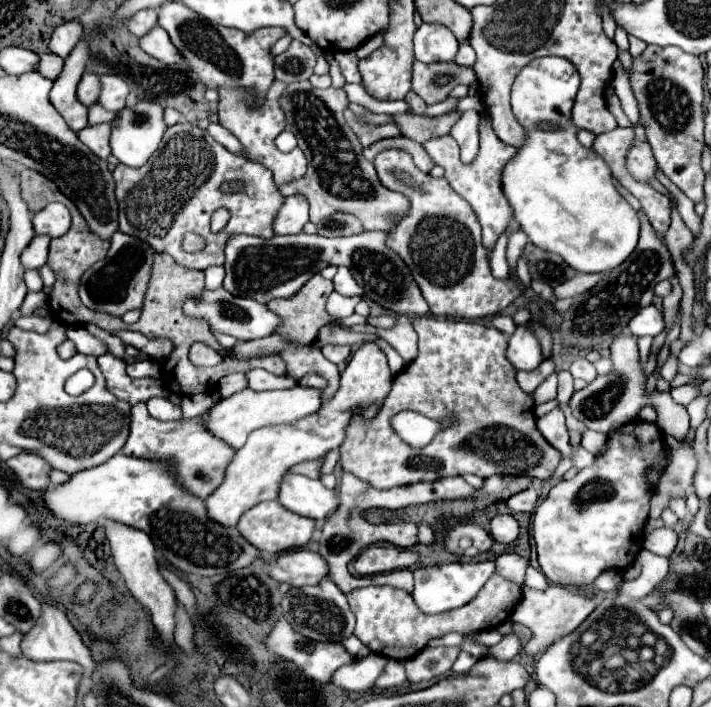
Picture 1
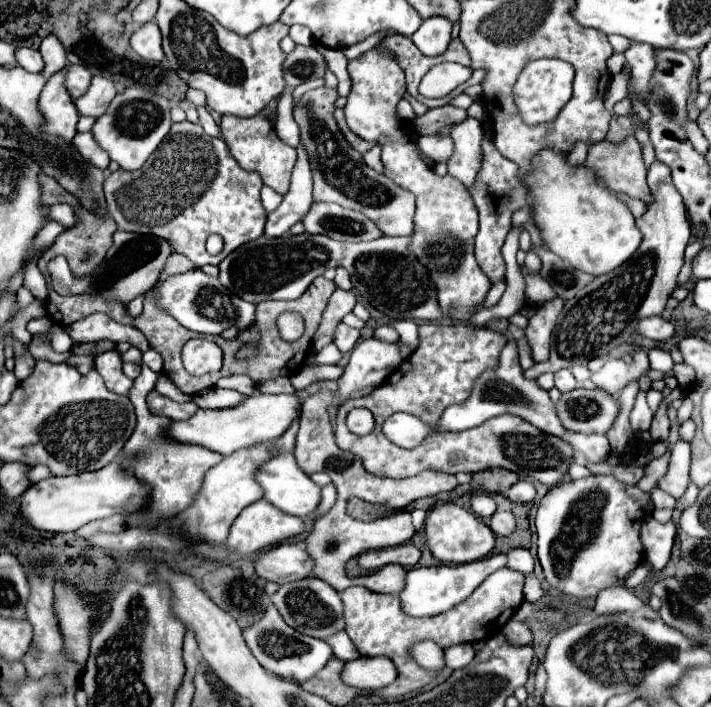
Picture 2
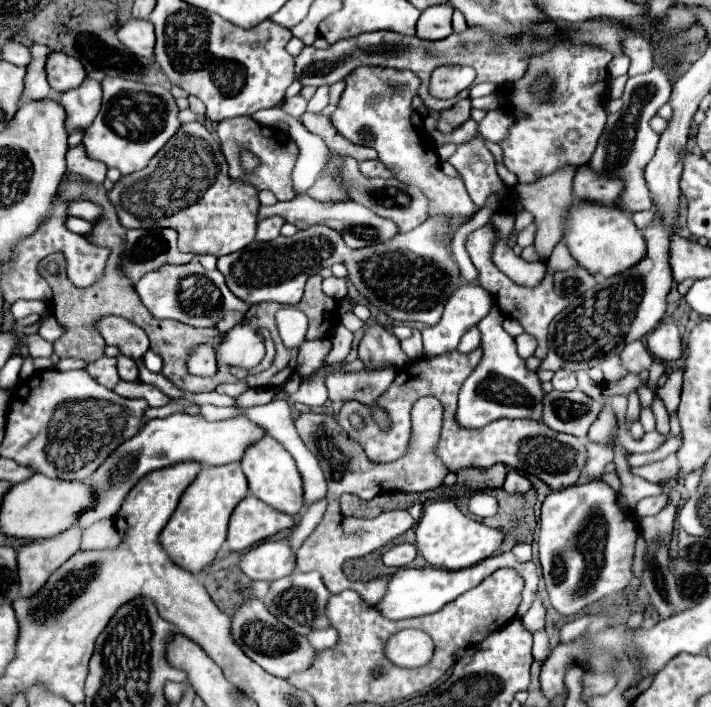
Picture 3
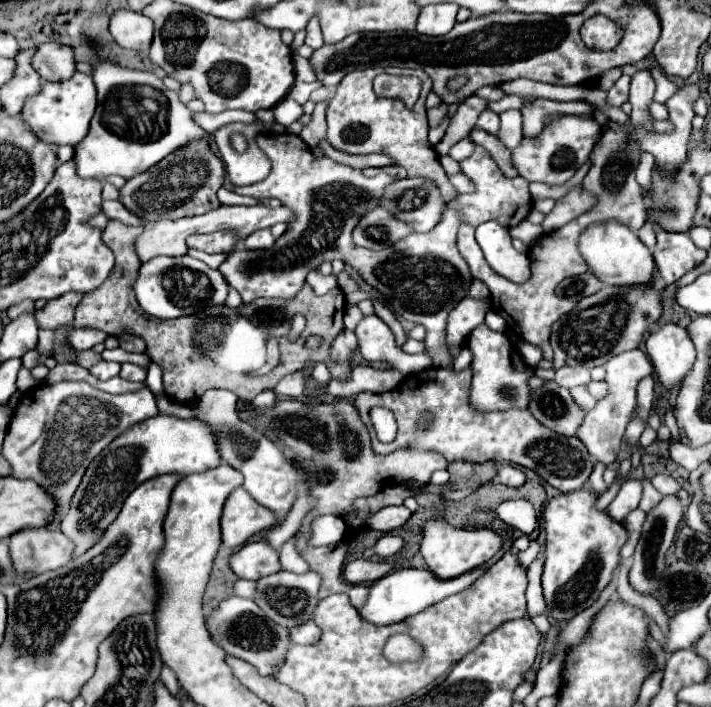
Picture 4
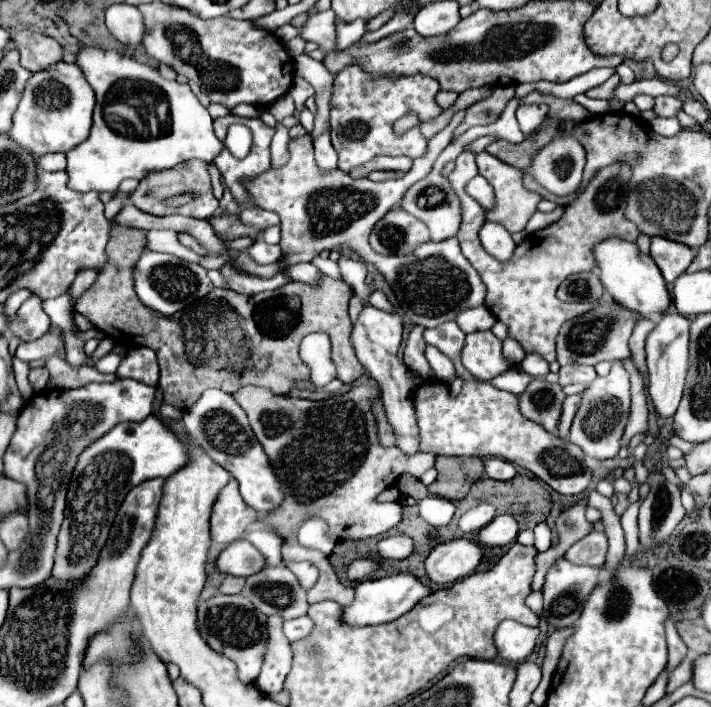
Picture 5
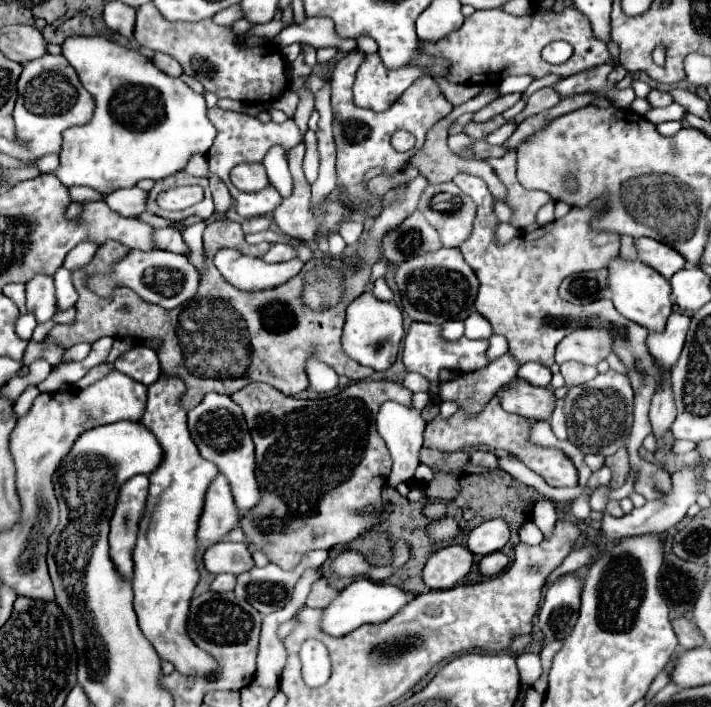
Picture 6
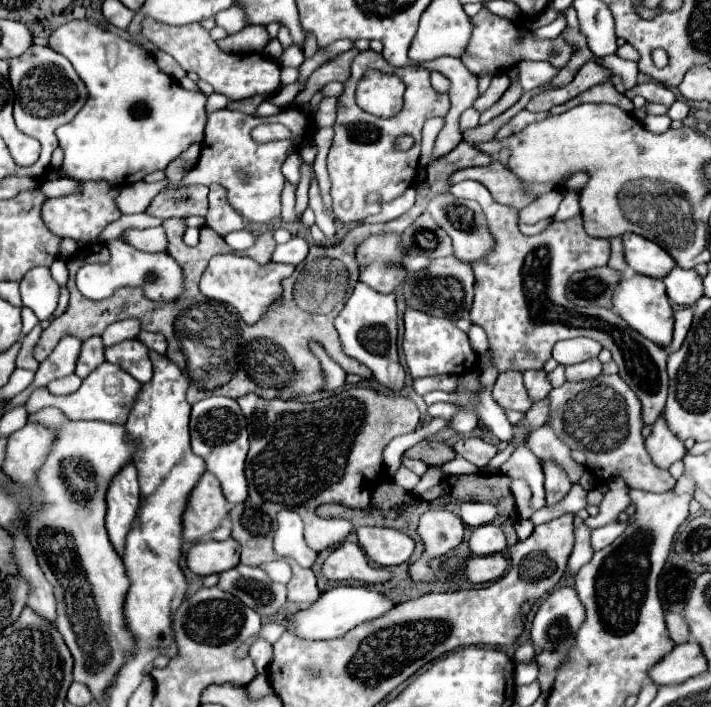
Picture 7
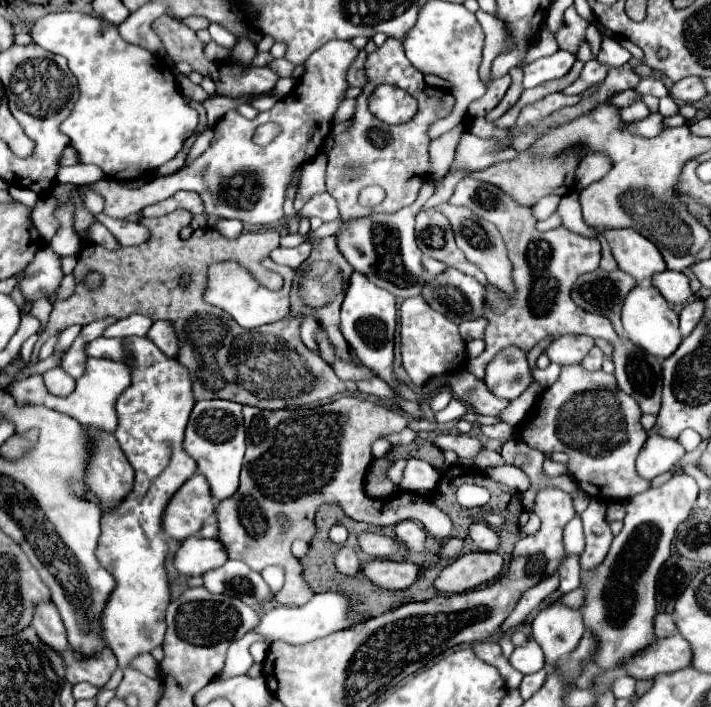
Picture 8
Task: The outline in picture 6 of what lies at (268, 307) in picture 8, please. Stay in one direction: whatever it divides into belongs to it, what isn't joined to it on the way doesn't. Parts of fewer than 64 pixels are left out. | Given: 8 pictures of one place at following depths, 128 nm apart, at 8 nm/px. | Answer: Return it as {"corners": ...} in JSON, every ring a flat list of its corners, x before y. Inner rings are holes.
{"corners":[[218,250,214,256,214,266,220,270,222,278,242,292,260,292,276,288,296,276,304,262,292,258,280,264,268,264,260,258,244,256,236,250]]}

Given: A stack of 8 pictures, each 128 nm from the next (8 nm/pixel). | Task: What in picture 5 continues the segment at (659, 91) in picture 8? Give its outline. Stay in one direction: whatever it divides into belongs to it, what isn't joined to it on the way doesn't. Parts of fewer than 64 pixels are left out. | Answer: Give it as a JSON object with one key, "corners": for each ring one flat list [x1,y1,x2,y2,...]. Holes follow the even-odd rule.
{"corners":[[658,96,654,110,658,116,674,116,678,110,682,108,682,102,678,98,666,98,666,96]]}

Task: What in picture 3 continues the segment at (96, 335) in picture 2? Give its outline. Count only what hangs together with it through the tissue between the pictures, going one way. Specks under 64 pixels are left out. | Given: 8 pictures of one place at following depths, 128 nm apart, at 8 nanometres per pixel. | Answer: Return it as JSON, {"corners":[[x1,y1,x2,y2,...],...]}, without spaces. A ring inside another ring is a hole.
{"corners":[[106,316,98,322,98,330,108,346,118,346,120,352,128,358,138,360,148,350,148,336,140,328,136,328,136,324,124,318]]}

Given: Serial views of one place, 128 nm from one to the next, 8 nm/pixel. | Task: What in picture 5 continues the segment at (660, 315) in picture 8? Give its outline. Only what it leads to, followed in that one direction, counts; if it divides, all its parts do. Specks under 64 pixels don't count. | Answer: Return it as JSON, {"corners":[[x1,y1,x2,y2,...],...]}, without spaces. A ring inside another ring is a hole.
{"corners":[[608,238,594,248,594,256,600,266,600,280,616,304,644,318,656,318,668,310,672,300,666,288,666,280,660,274,660,268,654,264,654,260,648,254,640,254,634,242]]}

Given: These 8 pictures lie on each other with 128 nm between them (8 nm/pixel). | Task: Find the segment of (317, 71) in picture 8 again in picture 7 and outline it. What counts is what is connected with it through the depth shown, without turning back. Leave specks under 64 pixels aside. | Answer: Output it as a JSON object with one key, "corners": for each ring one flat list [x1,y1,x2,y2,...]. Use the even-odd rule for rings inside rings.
{"corners":[[288,106,274,116,256,118,232,110,216,110,208,114,206,136,202,142,202,152,196,166,176,184,176,188,186,188,192,184,220,184,226,188,228,204,244,216,248,222,270,222,280,218,280,194,282,194,282,172,280,166,288,156,288,150,294,146,294,138,276,140,268,144,256,144,250,138,250,130,264,122,280,122,290,128,294,138,310,138,314,132,314,120,298,106],[80,182,78,190,62,196,62,198,48,198,42,204,42,220,48,230,60,238,72,238,76,242,92,242,98,234,110,224,120,218,120,208,116,204,116,196,120,188,108,182]]}

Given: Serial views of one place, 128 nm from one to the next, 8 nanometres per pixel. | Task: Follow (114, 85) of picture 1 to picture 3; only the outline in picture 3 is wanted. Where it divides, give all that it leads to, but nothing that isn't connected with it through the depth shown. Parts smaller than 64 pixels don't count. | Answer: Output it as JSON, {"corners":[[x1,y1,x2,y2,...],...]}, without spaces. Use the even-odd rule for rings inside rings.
{"corners":[[86,78,80,88,56,94,52,100,56,100,66,110,64,126,68,128,68,134,72,134,76,130,86,130,96,118,102,102,102,86,100,82]]}

